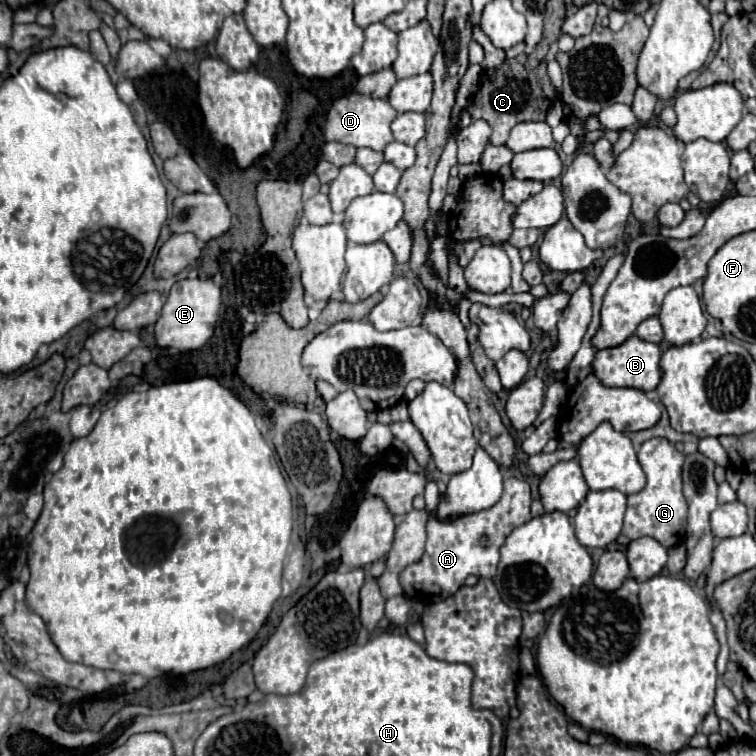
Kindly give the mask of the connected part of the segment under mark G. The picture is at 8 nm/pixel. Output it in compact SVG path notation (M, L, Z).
M654 437L642 443L638 449L638 461L648 477L646 487L628 497L628 511L624 517L624 529L622 533L630 539L638 539L644 535L650 535L658 539L664 547L674 547L684 539L684 527L686 527L686 499L682 495L682 465L684 465L684 453L678 451L668 439Z

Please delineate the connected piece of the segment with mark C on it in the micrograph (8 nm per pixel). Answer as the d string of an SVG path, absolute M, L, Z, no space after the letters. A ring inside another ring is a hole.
M516 57L506 59L500 69L494 69L494 73L484 73L482 87L474 95L468 113L472 119L488 121L488 125L492 127L492 145L506 145L508 133L514 125L524 121L544 121L552 101L556 101L556 89L546 75L546 65L540 63L536 69L526 69L526 57Z

